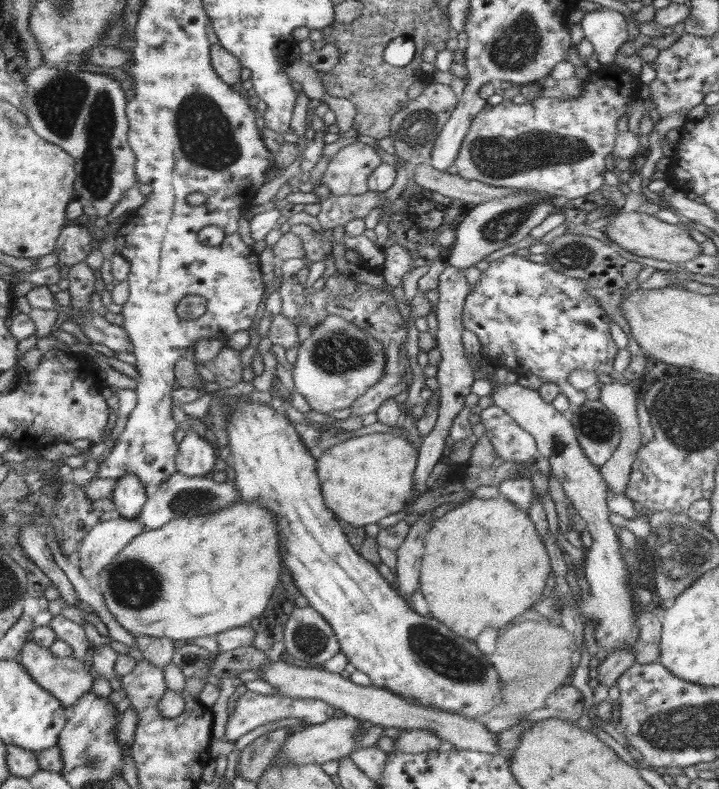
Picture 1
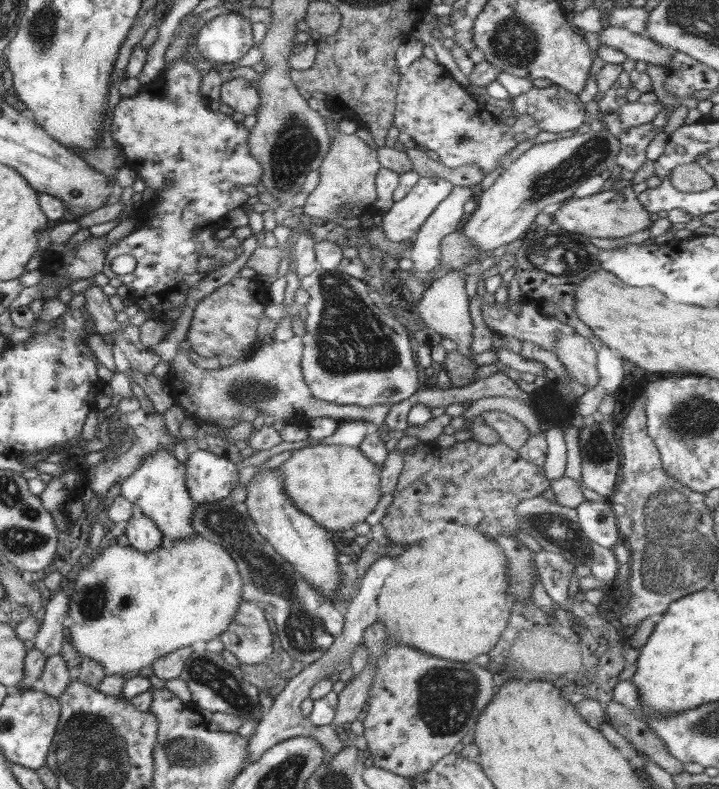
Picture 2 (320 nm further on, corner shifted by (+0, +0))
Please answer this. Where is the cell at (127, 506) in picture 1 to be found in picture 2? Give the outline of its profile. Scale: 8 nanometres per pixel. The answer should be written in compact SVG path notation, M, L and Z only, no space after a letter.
M136 512L127 524L125 535L132 548L140 552L151 552L161 547L163 534L158 530L154 521L145 514Z

